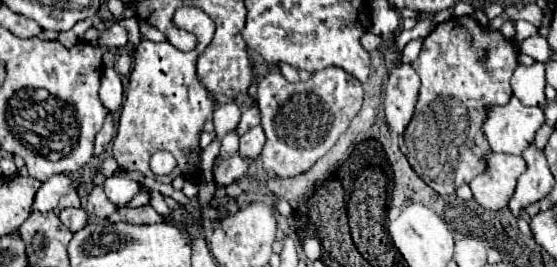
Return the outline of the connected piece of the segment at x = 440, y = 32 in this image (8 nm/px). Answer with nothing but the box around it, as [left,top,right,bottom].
[404,16,518,196]

